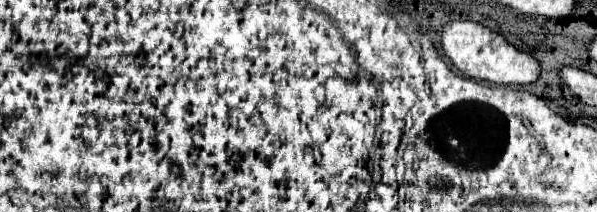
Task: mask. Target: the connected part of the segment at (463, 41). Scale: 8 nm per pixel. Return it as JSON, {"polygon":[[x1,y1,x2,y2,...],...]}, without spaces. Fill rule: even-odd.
{"polygon":[[450,21,440,31,444,53,450,61,468,77,490,81,496,85,526,85,538,79,540,67,534,57,518,51,504,37,490,31,488,27,472,21]]}

